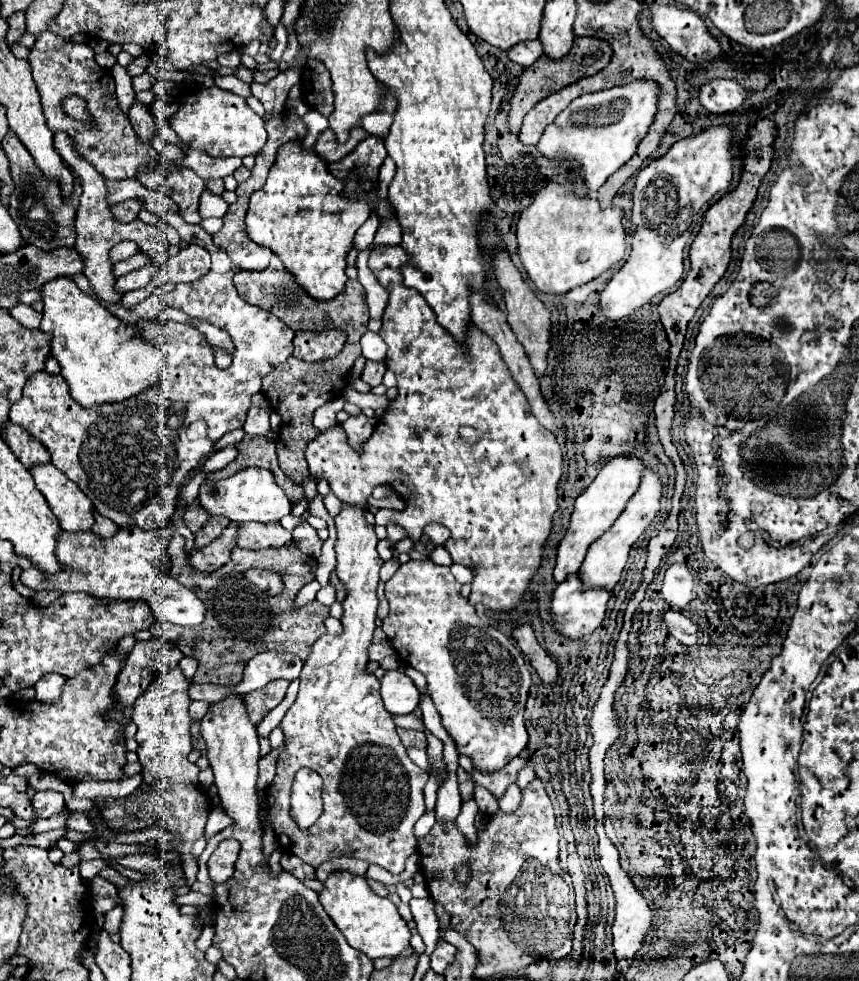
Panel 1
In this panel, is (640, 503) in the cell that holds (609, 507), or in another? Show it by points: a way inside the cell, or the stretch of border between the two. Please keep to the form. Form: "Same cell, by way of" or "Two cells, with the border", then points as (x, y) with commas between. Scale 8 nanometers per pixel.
Two cells, with the border (579, 573), (581, 564), (583, 564), (591, 544), (609, 530), (615, 523), (615, 520), (623, 513), (627, 502), (638, 490), (643, 472), (647, 470)

